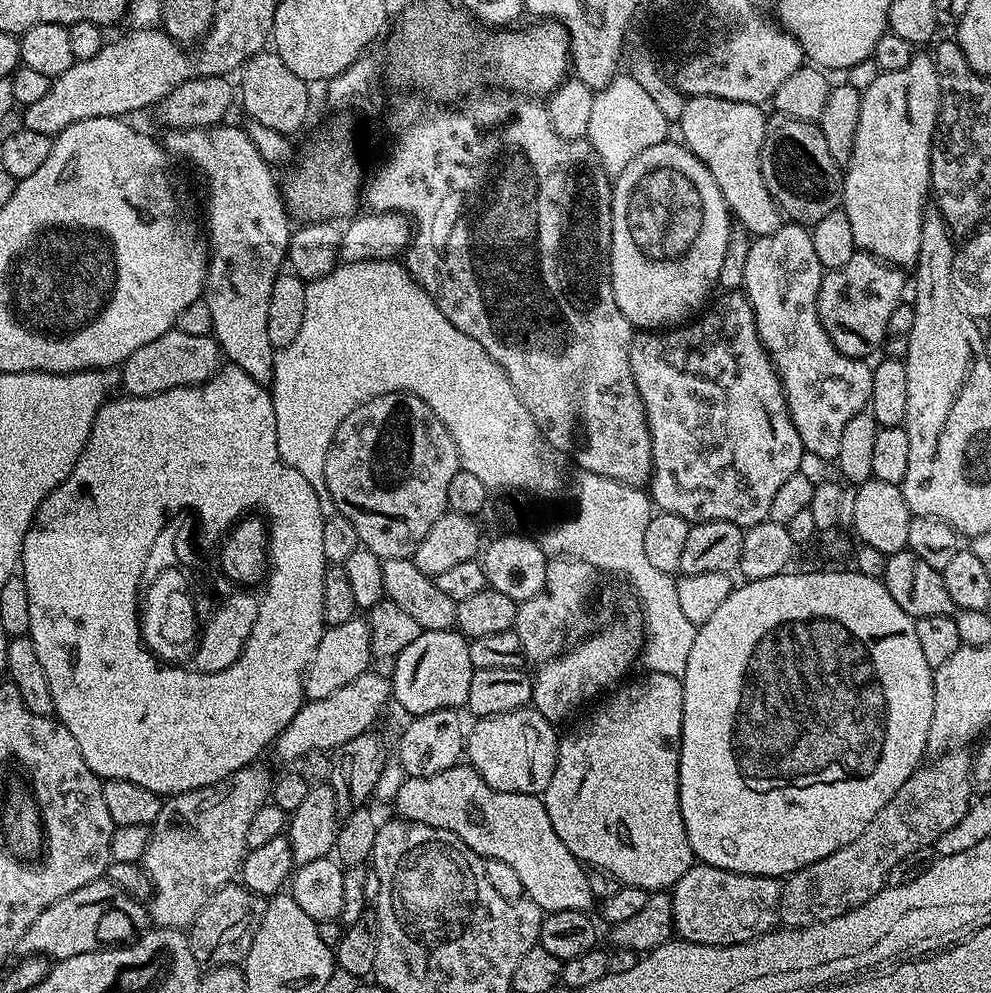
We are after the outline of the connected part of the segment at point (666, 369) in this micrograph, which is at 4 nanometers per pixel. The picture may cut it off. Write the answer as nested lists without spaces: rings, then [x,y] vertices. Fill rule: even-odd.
[[[740,290],[729,291],[705,316],[699,316],[683,326],[672,326],[667,330],[640,330],[632,338],[630,370],[638,386],[638,394],[642,398],[652,443],[650,499],[659,511],[678,514],[689,522],[701,524],[707,520],[725,520],[747,530],[768,519],[770,506],[774,503],[774,494],[778,494],[778,490],[786,483],[786,478],[790,478],[790,474],[801,471],[803,464],[800,463],[806,459],[804,443],[802,438],[798,438],[798,430],[788,412],[788,403],[784,397],[784,387],[780,385],[780,376],[776,372],[776,367],[772,365],[772,359],[768,357],[768,349],[760,341],[754,322],[754,310],[750,306],[748,297]]]

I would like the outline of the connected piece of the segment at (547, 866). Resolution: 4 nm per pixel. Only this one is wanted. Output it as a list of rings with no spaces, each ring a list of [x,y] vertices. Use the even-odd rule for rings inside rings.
[[[461,762],[450,770],[442,770],[442,774],[405,778],[402,790],[398,790],[396,795],[394,807],[396,807],[395,815],[399,819],[450,830],[458,838],[462,838],[462,842],[466,842],[466,846],[470,846],[477,856],[481,858],[493,856],[498,863],[512,868],[513,874],[520,879],[521,886],[528,891],[525,892],[527,899],[533,900],[545,913],[558,910],[588,912],[591,904],[594,904],[588,881],[589,873],[585,865],[581,864],[574,854],[570,854],[570,850],[566,850],[566,842],[558,838],[550,822],[550,814],[539,795],[496,792],[473,767]]]

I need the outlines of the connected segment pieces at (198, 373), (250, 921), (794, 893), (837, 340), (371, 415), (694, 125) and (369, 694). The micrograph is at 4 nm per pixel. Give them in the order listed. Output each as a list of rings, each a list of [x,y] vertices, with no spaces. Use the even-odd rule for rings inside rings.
[[[173,330],[154,338],[154,342],[146,342],[146,346],[138,346],[130,358],[122,365],[122,388],[130,396],[153,396],[171,388],[194,388],[205,384],[211,376],[216,375],[222,364],[222,353],[219,344],[211,335],[201,334],[196,330]]]
[[[239,882],[220,888],[196,916],[196,921],[187,933],[188,948],[194,954],[197,964],[208,968],[221,968],[227,964],[243,965],[250,954],[254,933],[264,917],[265,897],[251,892]]]
[[[949,750],[943,756],[935,757],[932,764],[925,763],[923,766],[915,769],[909,775],[908,781],[902,786],[902,790],[898,790],[898,794],[894,794],[894,798],[890,798],[890,802],[886,802],[886,806],[882,806],[882,810],[878,814],[878,818],[874,818],[874,822],[870,822],[870,826],[866,826],[866,830],[858,838],[854,838],[854,842],[850,842],[850,846],[842,846],[838,850],[834,850],[834,854],[830,854],[826,858],[822,858],[818,862],[814,862],[808,868],[800,868],[797,872],[791,873],[783,881],[784,893],[782,894],[782,902],[780,903],[780,924],[785,929],[790,928],[809,928],[815,924],[822,922],[830,922],[834,916],[844,916],[850,910],[854,910],[858,906],[862,906],[862,902],[866,902],[870,898],[874,898],[882,889],[886,887],[885,880],[890,870],[893,869],[902,858],[906,858],[908,854],[918,850],[919,848],[931,848],[935,845],[938,838],[942,838],[942,834],[946,834],[946,830],[950,830],[950,826],[957,824],[962,818],[962,814],[966,814],[968,805],[974,796],[974,782],[972,780],[972,761],[971,755],[967,756],[967,751],[964,750]]]
[[[859,250],[846,266],[825,271],[818,290],[818,314],[826,334],[830,334],[830,342],[842,355],[868,358],[875,348],[877,351],[883,345],[890,314],[905,299],[904,276],[901,269]]]
[[[408,392],[382,394],[362,406],[358,406],[358,410],[354,410],[354,414],[350,414],[350,418],[346,418],[346,422],[342,422],[342,426],[338,426],[338,434],[334,434],[330,454],[326,454],[326,486],[330,490],[330,498],[334,498],[337,513],[344,515],[354,524],[360,544],[380,557],[381,561],[390,558],[406,560],[416,553],[418,542],[422,542],[422,538],[426,538],[426,534],[430,534],[430,526],[434,526],[434,522],[438,522],[440,515],[448,511],[446,490],[450,490],[450,482],[460,471],[462,469],[458,446],[454,446],[454,438],[450,438],[450,430],[446,430],[444,423],[434,414],[434,410],[430,410],[430,406],[426,406],[426,402],[422,402],[422,398],[411,396]]]
[[[690,96],[683,102],[684,109],[678,116],[678,122],[682,126],[683,145],[708,167],[710,174],[714,174],[714,182],[718,182],[718,190],[722,190],[722,198],[728,203],[729,213],[734,217],[735,223],[753,237],[774,234],[774,230],[786,223],[786,217],[774,202],[770,190],[766,190],[766,182],[762,178],[760,155],[766,131],[765,109],[759,104],[730,102],[726,98],[709,96]]]
[[[375,670],[358,674],[342,690],[334,690],[326,698],[310,700],[300,705],[298,714],[280,731],[274,741],[276,756],[280,760],[300,760],[311,752],[331,753],[341,748],[350,738],[358,738],[358,734],[369,731],[372,723],[380,716],[384,703],[392,696],[392,685],[389,677]]]

